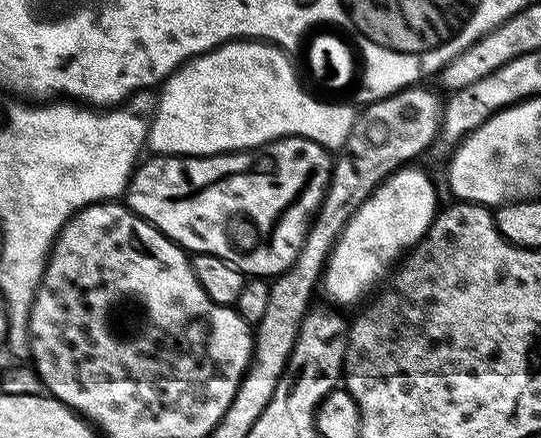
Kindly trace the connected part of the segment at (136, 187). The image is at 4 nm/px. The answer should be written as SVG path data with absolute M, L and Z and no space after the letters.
M288 135L284 139L275 139L272 143L265 143L259 149L249 149L247 151L238 151L235 153L225 153L223 155L158 155L153 154L152 159L145 158L143 162L137 166L132 172L132 179L128 182L126 192L126 206L133 211L134 209L134 193L170 193L170 185L174 191L174 185L202 185L202 181L222 181L226 193L230 195L254 195L256 199L250 199L250 203L244 205L244 209L248 209L250 213L258 215L260 221L272 219L274 215L279 215L282 221L282 231L280 231L280 239L282 243L275 243L278 249L278 267L276 267L276 259L274 259L274 267L260 267L266 265L264 263L264 255L266 249L274 249L274 245L266 245L262 249L262 257L258 253L252 257L246 257L245 276L248 277L275 277L284 274L290 269L290 265L294 265L294 261L298 257L298 253L304 247L304 239L308 236L308 229L311 227L320 207L324 204L324 197L328 194L328 183L332 179L334 170L334 159L327 147L318 145L309 139L303 139L297 135Z

